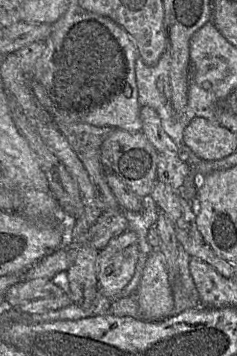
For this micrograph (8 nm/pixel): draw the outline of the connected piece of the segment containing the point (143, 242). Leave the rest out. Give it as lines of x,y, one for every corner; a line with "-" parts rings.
150,194
142,198
142,209
140,211
123,210
123,214
128,221
128,229
137,235
139,255
132,278
112,300
126,297
136,291
146,260
154,249
147,241
147,233
149,228
155,225
159,212

